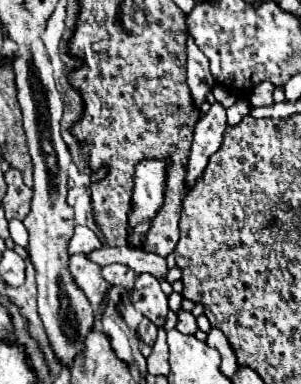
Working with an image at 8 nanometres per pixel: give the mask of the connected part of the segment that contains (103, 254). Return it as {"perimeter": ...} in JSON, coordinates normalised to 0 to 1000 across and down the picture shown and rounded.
{"perimeter":[[[342,638],[336,648],[289,659],[289,674],[336,690],[336,695],[362,690],[362,685],[409,685],[409,690],[429,690],[449,711],[502,711],[528,727],[542,727],[555,716],[548,674],[515,659],[482,659],[468,648]]]}

